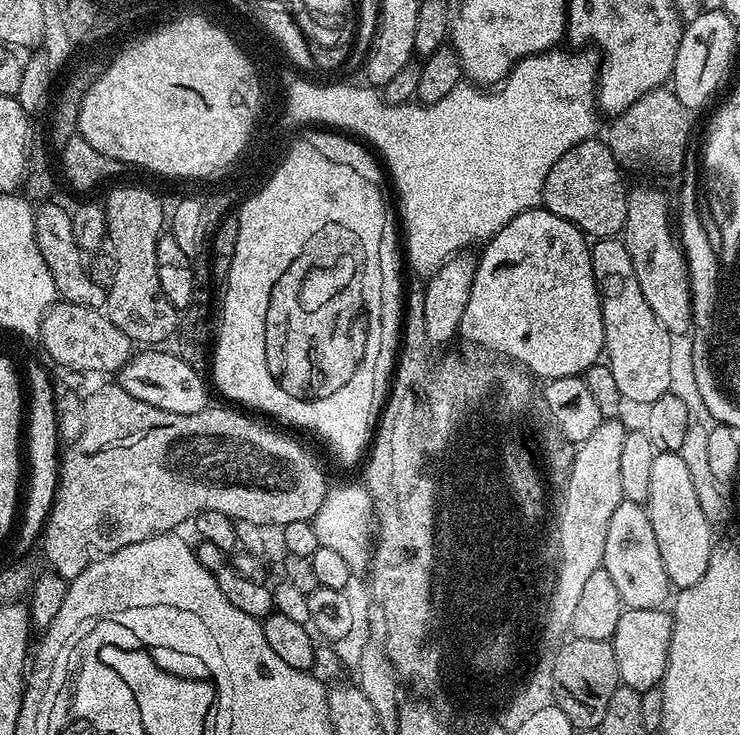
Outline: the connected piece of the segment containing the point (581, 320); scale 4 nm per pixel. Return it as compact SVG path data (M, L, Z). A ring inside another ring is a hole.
M541 206L532 208L528 212L518 214L506 226L502 226L483 245L484 253L476 260L476 273L474 282L470 286L470 302L466 302L466 310L462 314L459 335L465 336L472 344L481 344L484 348L489 348L492 352L505 352L512 362L527 370L532 376L547 382L566 378L567 376L578 376L583 374L589 366L597 363L604 352L604 323L602 322L602 306L600 305L600 295L594 282L594 270L590 266L590 254L592 253L589 241L583 232L576 228L566 218L558 218L558 214L549 212L547 208Z

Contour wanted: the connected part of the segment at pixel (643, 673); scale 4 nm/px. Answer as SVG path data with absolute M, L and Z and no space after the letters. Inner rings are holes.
M625 608L622 618L618 618L618 630L614 630L610 641L614 658L618 658L621 685L639 693L657 687L663 681L668 665L671 637L672 617L664 608Z

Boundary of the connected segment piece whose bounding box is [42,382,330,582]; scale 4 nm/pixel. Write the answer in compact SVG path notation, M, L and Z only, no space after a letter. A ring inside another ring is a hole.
M112 382L112 384L104 384L101 388L96 388L92 393L87 393L84 396L84 414L86 416L86 426L82 426L82 434L78 434L78 438L74 443L67 445L63 449L62 459L59 461L59 480L57 482L56 496L53 498L52 511L48 515L46 527L42 533L42 544L44 540L44 556L48 559L47 567L53 572L57 572L63 580L71 582L78 574L82 574L82 570L86 570L86 566L90 566L94 561L99 560L101 556L108 556L112 552L117 552L122 550L126 546L134 546L134 542L142 542L146 538L155 536L157 534L168 534L173 530L179 529L176 528L184 519L194 518L199 514L199 512L205 512L206 510L218 510L218 514L226 514L231 520L237 521L241 520L242 522L254 522L255 524L288 524L290 522L302 522L303 520L311 521L312 517L315 516L317 510L322 506L324 497L328 495L330 491L330 483L324 477L324 472L320 469L320 464L299 444L296 440L291 440L288 436L283 436L280 432L275 432L272 428L267 428L264 424L259 424L256 420L251 420L248 415L240 410L233 410L231 407L228 408L215 408L215 406L209 406L204 408L200 412L195 412L194 414L174 414L170 410L158 410L158 406L150 406L146 402L138 402L138 398L134 398L130 394L126 394L126 390L122 390L119 386L119 383Z

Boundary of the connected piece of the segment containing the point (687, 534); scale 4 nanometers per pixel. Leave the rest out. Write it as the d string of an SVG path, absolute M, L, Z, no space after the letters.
M660 452L650 466L650 494L646 501L650 526L654 526L654 538L658 538L658 550L666 566L669 585L677 589L689 588L706 574L714 543L713 525L709 524L702 506L698 506L698 494L694 494L694 482L690 482L690 470L679 454Z

